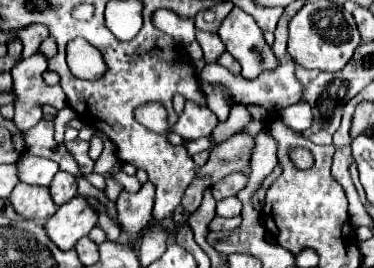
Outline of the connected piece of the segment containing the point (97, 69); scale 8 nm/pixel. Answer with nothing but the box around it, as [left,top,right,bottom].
[68,38,106,80]

